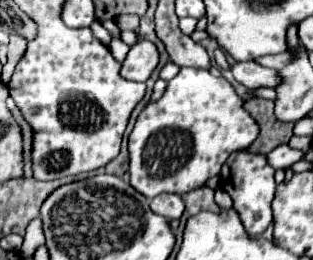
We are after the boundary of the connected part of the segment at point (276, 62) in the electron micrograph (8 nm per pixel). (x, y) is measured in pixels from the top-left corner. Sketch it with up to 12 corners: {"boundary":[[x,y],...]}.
{"boundary":[[290,53],[258,57],[258,65],[282,69],[290,61]]}

